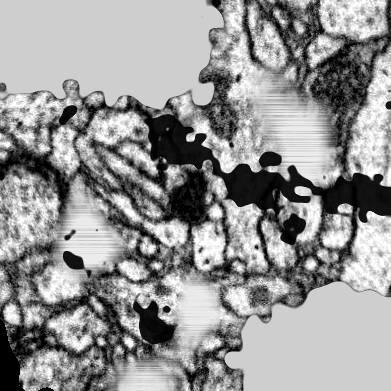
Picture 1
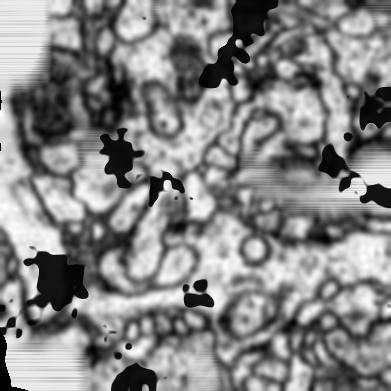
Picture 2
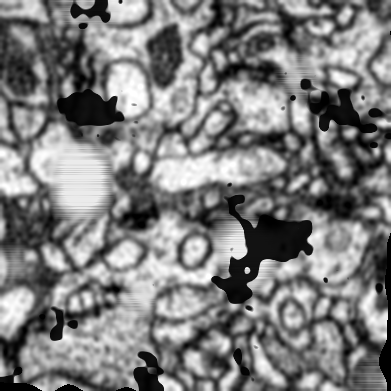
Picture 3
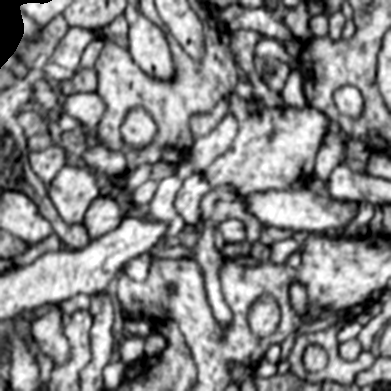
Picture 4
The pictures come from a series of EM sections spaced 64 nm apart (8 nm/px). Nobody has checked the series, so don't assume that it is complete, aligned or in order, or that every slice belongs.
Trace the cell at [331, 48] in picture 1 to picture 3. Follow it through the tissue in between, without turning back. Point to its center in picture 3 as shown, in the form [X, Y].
[4, 1]

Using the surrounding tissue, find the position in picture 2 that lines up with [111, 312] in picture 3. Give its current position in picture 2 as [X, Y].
[174, 336]

